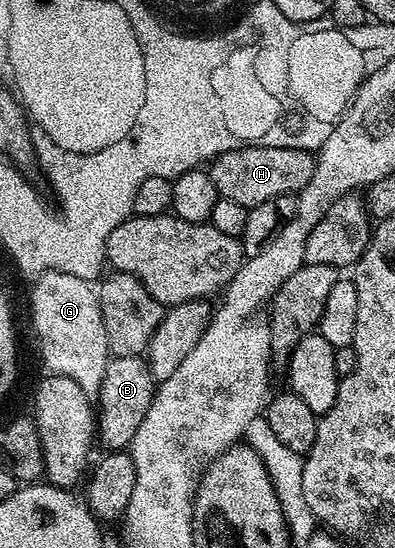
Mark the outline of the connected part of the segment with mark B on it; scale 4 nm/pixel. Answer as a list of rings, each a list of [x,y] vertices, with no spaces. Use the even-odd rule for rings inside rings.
[[[112,356],[106,364],[100,392],[96,398],[98,409],[97,433],[105,449],[121,451],[127,449],[145,419],[146,411],[156,394],[154,381],[147,361],[140,356]]]

